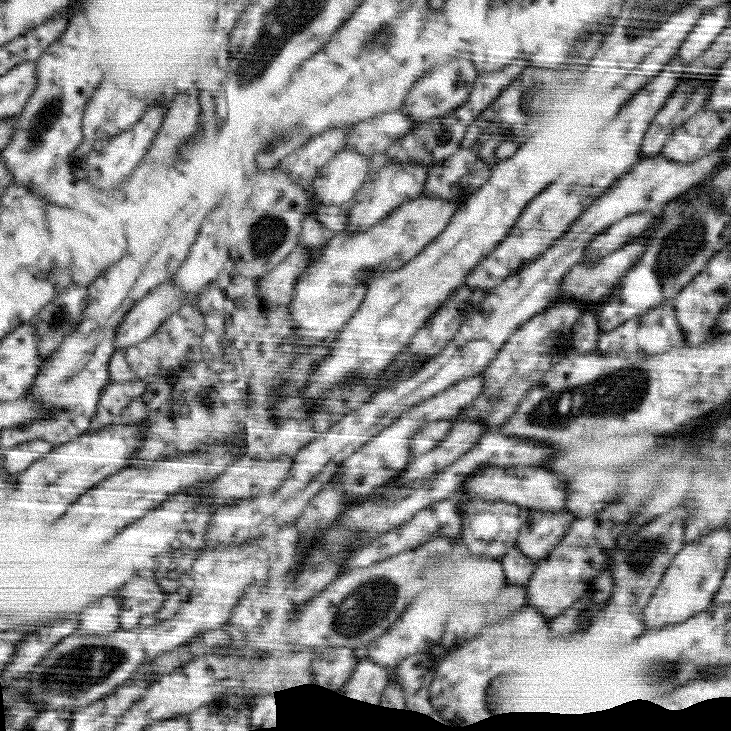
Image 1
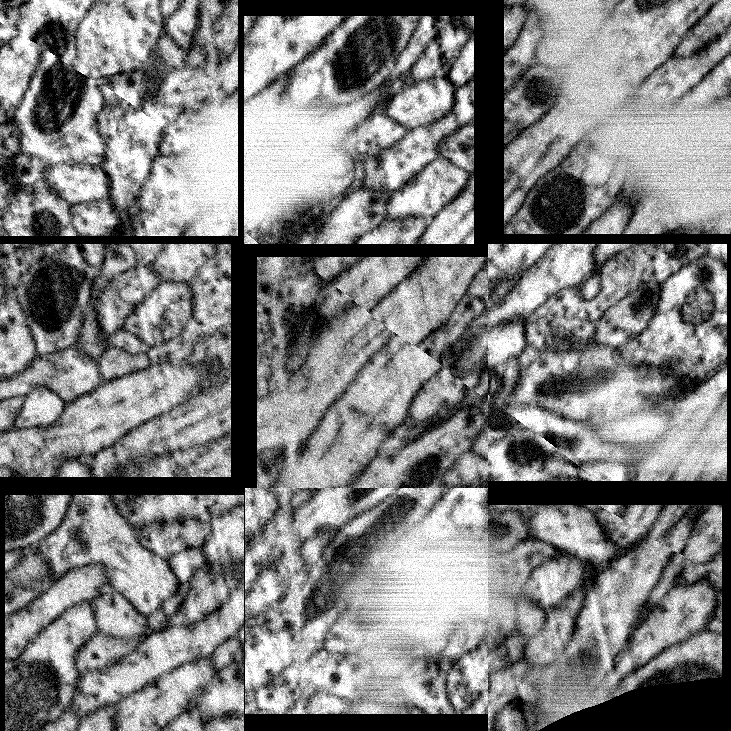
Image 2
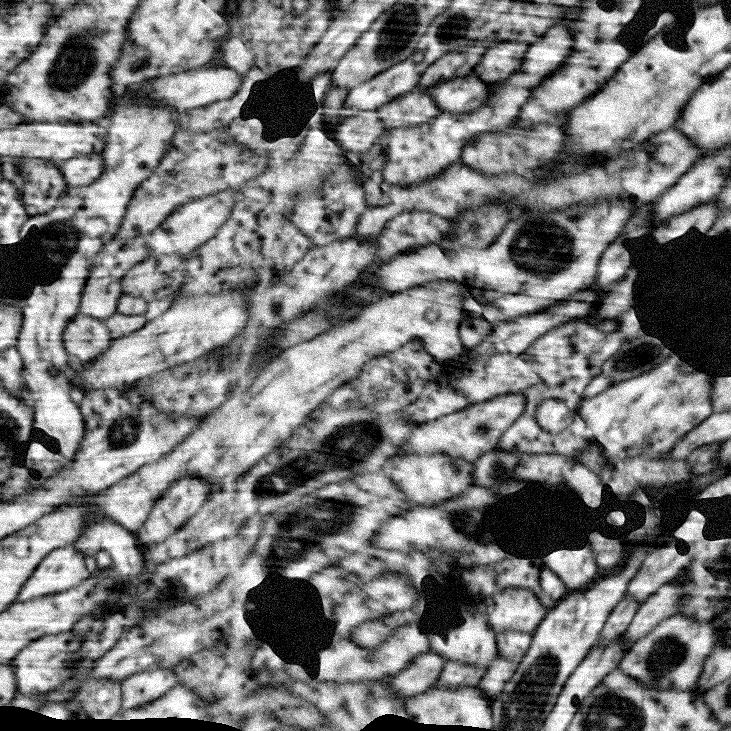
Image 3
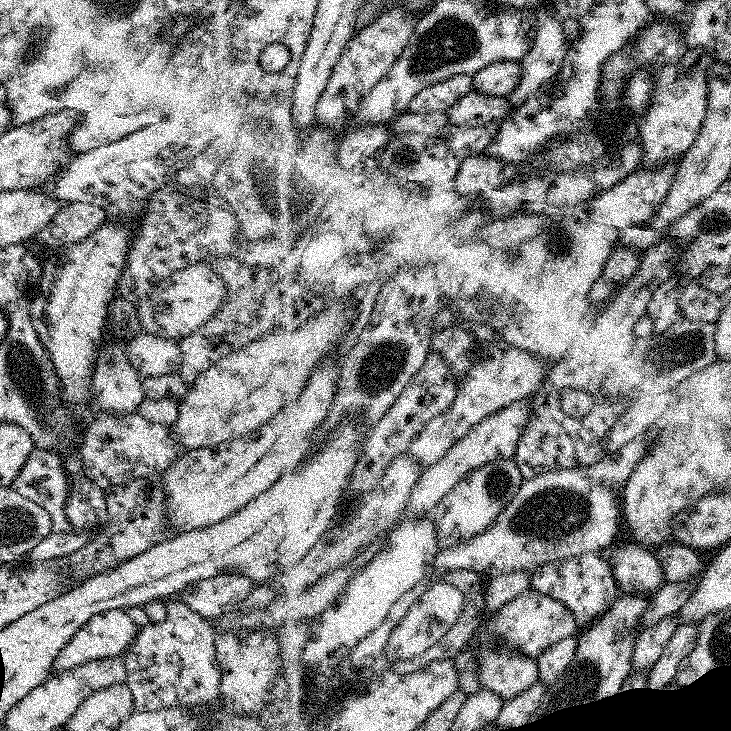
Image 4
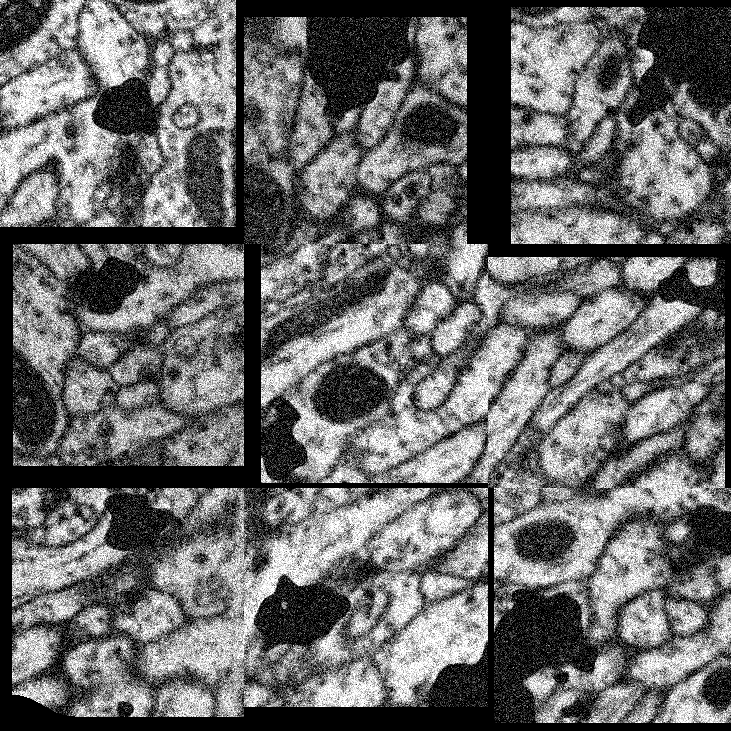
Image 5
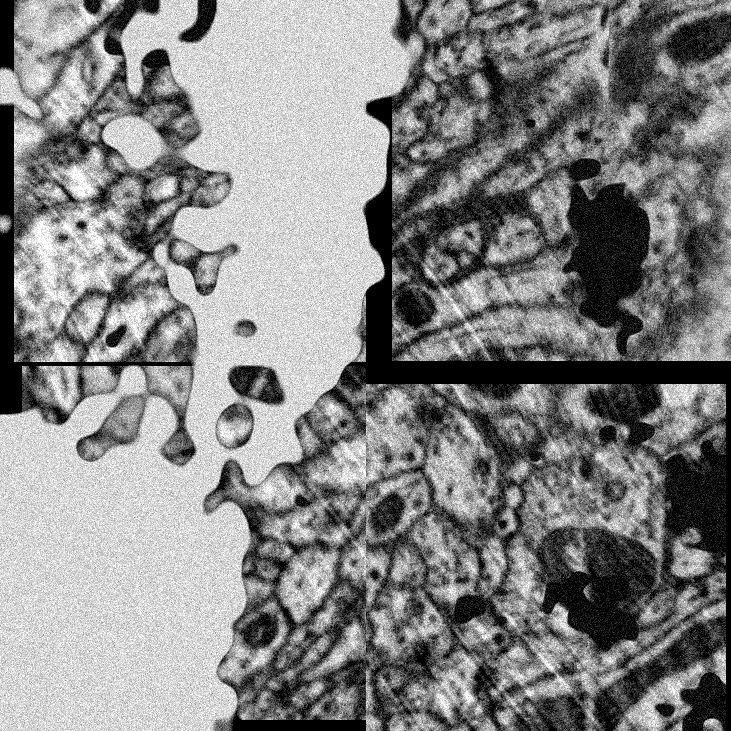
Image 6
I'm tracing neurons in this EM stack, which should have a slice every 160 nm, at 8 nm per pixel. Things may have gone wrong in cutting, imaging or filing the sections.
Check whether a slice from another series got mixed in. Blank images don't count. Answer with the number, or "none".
none

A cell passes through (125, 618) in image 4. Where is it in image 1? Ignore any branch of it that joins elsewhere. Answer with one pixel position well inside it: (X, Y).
(100, 617)

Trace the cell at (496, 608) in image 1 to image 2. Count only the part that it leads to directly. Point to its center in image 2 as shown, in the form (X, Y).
(512, 652)

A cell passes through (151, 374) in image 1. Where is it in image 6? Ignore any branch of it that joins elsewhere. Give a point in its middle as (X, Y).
(412, 729)

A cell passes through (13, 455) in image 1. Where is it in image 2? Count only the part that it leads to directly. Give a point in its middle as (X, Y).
(41, 408)

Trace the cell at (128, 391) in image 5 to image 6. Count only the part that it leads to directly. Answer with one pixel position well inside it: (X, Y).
(511, 15)

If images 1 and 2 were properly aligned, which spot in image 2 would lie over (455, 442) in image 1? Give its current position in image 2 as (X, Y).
(483, 468)

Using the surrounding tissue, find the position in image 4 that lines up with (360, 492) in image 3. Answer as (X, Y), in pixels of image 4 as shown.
(415, 527)

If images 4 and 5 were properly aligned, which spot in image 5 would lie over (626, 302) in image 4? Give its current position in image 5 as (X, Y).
(600, 374)

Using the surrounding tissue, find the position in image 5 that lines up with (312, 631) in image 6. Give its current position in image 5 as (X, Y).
(652, 329)

